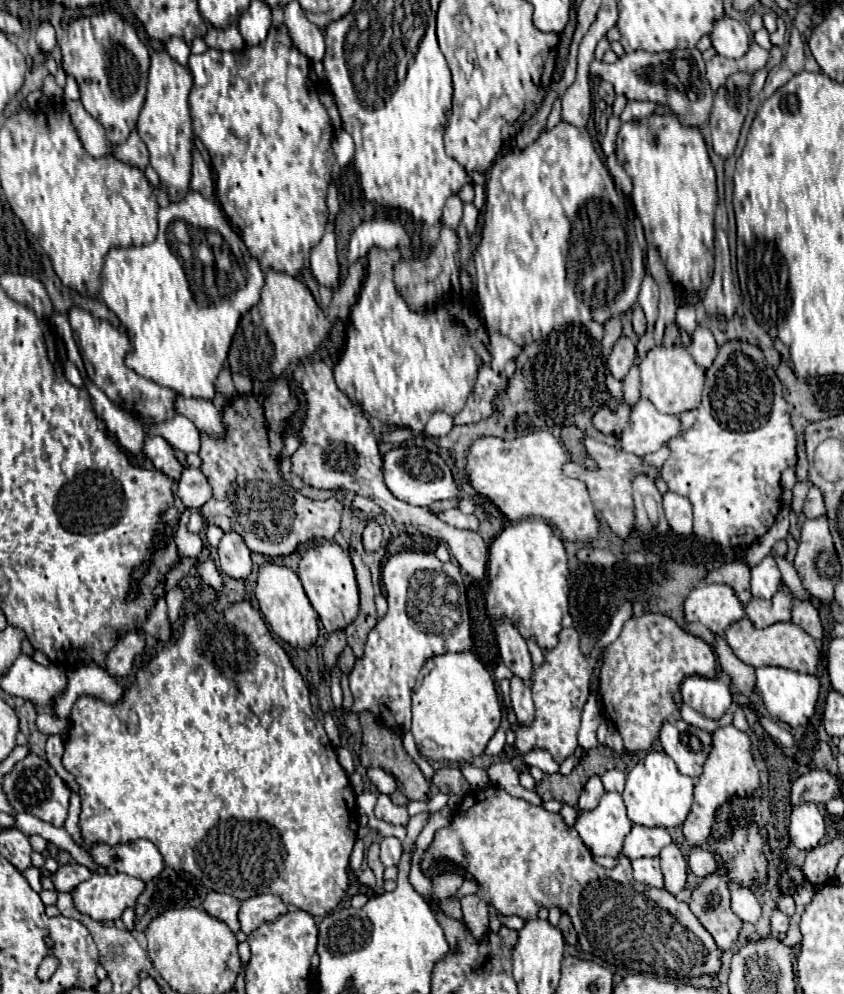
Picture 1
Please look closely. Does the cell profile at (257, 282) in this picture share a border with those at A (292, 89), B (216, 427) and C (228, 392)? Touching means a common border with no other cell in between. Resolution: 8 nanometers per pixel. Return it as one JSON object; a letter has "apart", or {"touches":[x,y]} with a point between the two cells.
{"A":{"touches":[229,222]},"B":{"touches":[194,397]},"C":{"touches":[216,377]}}

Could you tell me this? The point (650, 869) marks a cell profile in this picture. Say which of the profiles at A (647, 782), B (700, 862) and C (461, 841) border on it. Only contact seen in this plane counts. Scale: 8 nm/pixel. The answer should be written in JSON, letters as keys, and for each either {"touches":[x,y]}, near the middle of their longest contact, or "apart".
{"A":"apart","B":"apart","C":{"touches":[640,881]}}

